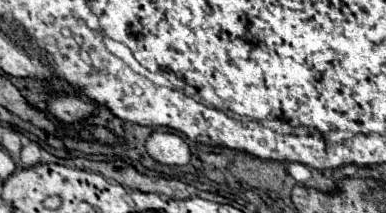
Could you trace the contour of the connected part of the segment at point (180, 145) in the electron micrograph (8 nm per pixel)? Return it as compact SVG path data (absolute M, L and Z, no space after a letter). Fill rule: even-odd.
M153 131L146 142L146 149L162 165L186 165L190 161L188 145L174 133Z

